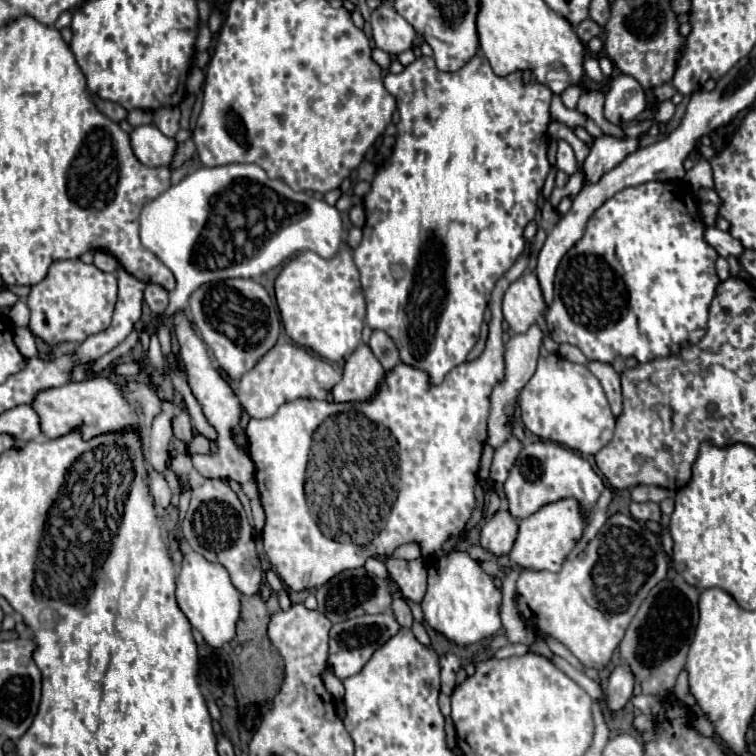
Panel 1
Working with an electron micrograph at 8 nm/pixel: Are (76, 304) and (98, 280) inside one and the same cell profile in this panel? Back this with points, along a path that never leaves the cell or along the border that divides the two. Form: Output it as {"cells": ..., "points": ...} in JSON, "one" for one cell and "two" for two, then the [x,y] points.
{"cells":"one","points":[[91,291]]}

